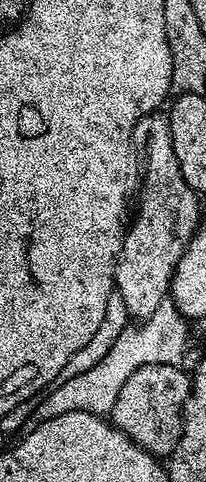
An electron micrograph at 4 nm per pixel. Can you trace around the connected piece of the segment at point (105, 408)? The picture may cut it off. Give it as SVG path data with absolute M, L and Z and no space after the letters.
M166 300L151 312L151 316L140 319L136 324L129 324L119 333L119 338L115 340L107 351L107 356L99 364L92 365L87 372L80 373L79 376L72 377L71 380L64 381L59 388L42 393L35 401L35 408L31 410L31 416L27 418L16 433L18 439L26 438L32 430L39 424L47 420L55 420L55 416L63 416L67 412L91 412L102 416L108 415L112 411L115 400L119 398L119 392L123 392L123 384L127 384L131 374L143 368L147 364L171 364L172 366L181 366L184 363L185 349L189 346L189 326L190 323L186 317L181 314L179 308L172 301Z

